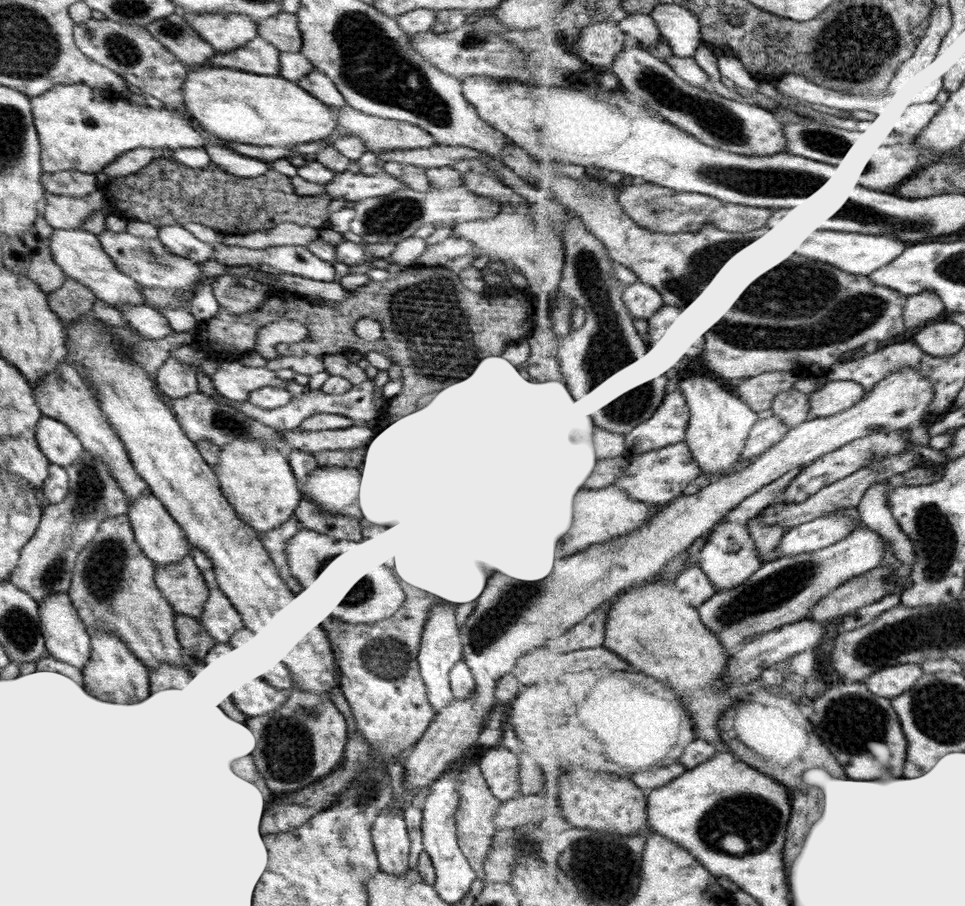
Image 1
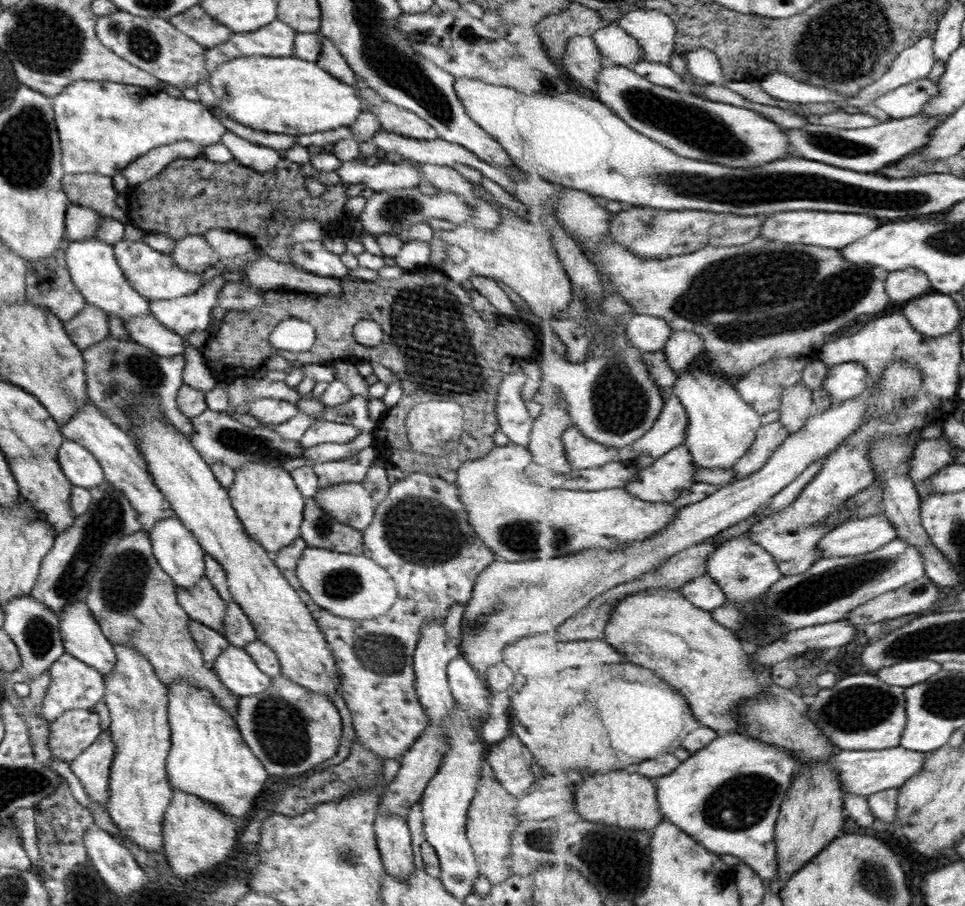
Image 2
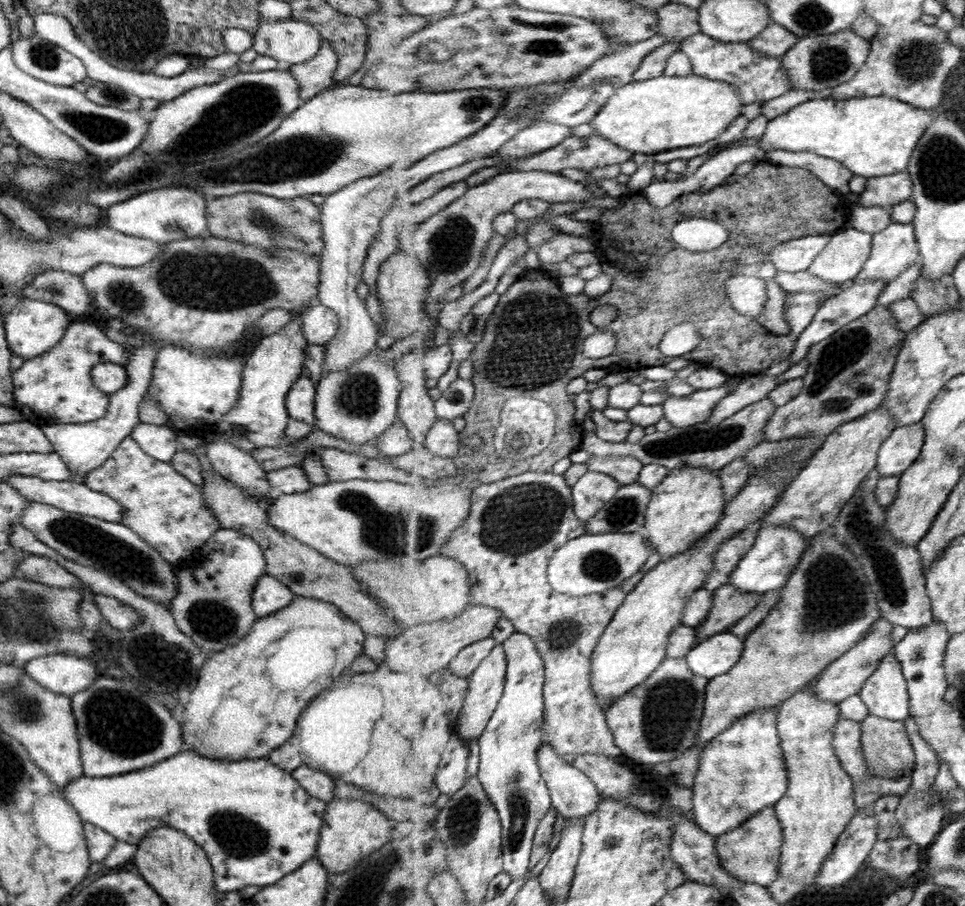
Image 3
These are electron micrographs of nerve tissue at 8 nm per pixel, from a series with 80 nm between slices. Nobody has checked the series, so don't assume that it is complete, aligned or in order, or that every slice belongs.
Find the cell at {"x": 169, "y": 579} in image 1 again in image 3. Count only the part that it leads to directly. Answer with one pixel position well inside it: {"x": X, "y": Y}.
{"x": 731, "y": 603}

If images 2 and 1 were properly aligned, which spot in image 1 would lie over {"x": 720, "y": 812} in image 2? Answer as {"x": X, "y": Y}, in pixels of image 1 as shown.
{"x": 719, "y": 835}

